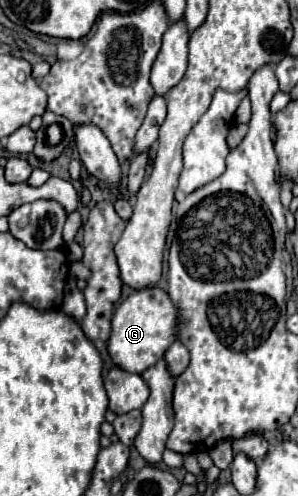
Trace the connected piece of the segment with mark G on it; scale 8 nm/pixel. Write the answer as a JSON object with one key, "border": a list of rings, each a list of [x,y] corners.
{"border":[[[149,287],[135,291],[117,307],[111,319],[111,337],[107,343],[111,361],[123,371],[143,373],[145,369],[155,365],[155,361],[159,361],[169,349],[169,345],[177,339],[175,321],[177,309],[163,289]]]}

